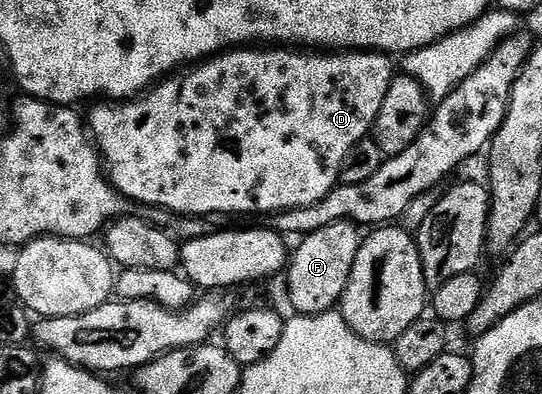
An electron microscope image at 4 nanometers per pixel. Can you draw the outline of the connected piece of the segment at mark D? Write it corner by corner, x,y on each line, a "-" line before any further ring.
233,48
225,50
219,54
214,54
210,58
205,58
193,65
188,75
184,72
176,72
171,76
155,83
151,88
144,91
143,94
129,98
127,100
104,100
93,108
89,114
86,114
86,125
99,149
103,165
106,167
106,173
113,186
124,195
125,198
133,203
142,202
147,208
159,208
169,212
175,212
178,216
213,216
212,214
265,214
271,216
280,213
281,210
293,210
302,208
310,204
318,204
326,192
330,192
340,182
340,169
342,160
346,160
346,152
358,144
358,140
369,137
372,132
372,125
378,120
378,111
382,109
382,100
386,100
386,92
390,88
394,71
392,71
393,59
387,54
381,54
374,50
345,50
343,52
313,52
308,48

